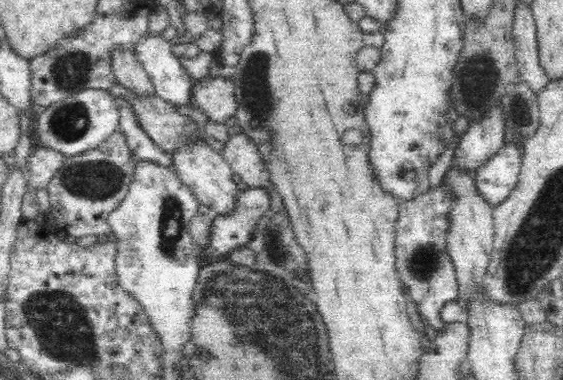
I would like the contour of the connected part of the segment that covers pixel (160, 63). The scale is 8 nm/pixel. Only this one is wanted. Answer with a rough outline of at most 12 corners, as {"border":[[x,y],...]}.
{"border":[[147,29],[133,52],[153,91],[187,104],[192,77],[162,32]]}

